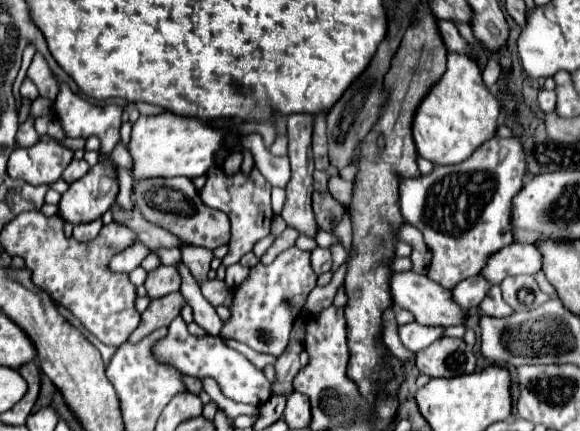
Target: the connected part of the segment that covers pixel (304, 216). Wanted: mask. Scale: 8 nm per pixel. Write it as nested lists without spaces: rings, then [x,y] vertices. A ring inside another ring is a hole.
[[[290,115],[286,125],[288,125],[288,155],[290,155],[290,165],[292,165],[292,179],[286,187],[286,205],[282,209],[282,219],[286,221],[288,227],[308,235],[316,237],[318,225],[312,213],[312,171],[314,171],[314,157],[312,157],[312,123],[314,119],[310,115]]]

